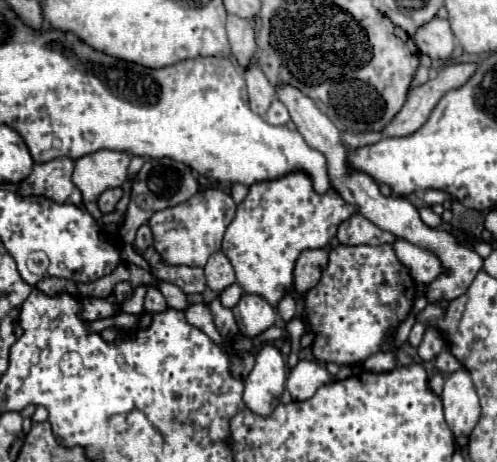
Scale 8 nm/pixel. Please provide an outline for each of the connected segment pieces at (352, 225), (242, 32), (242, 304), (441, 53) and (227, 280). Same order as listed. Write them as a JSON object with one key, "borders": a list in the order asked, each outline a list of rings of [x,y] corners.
{"borders":[[[[354,213],[352,217],[348,217],[348,221],[342,221],[338,225],[336,239],[342,245],[376,245],[376,241],[394,243],[394,235],[392,233],[382,231],[380,227],[372,225],[360,213]]],[[[228,15],[226,21],[228,41],[232,47],[232,55],[236,57],[240,67],[248,67],[254,53],[256,53],[256,39],[254,39],[254,27],[250,21],[240,19],[236,15]]],[[[248,293],[242,295],[242,299],[232,311],[234,311],[240,333],[246,337],[260,335],[262,331],[272,327],[276,321],[276,309],[258,295],[248,295]]],[[[438,17],[432,19],[430,23],[426,23],[424,27],[420,27],[412,39],[418,45],[420,53],[430,55],[434,61],[450,59],[450,55],[456,47],[456,39],[450,29],[450,23],[446,19],[438,19]]],[[[214,253],[210,255],[206,267],[204,267],[204,273],[206,273],[206,283],[212,291],[216,293],[222,293],[226,287],[230,287],[232,283],[236,283],[236,277],[234,277],[234,269],[228,261],[228,257],[224,253]]]]}

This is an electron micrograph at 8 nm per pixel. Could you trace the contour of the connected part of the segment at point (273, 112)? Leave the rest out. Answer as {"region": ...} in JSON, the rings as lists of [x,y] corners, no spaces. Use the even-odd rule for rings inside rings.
{"region":[[[278,99],[272,101],[272,105],[270,105],[268,113],[266,113],[266,121],[268,121],[270,125],[286,125],[286,123],[290,121],[288,109],[286,109]]]}

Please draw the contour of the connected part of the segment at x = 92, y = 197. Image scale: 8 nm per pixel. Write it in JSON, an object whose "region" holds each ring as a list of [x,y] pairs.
{"region":[[[100,149],[96,153],[84,155],[76,159],[72,181],[82,191],[84,207],[96,221],[100,221],[102,213],[96,205],[98,197],[112,187],[120,187],[128,177],[128,165],[132,155],[126,151],[110,151]]]}

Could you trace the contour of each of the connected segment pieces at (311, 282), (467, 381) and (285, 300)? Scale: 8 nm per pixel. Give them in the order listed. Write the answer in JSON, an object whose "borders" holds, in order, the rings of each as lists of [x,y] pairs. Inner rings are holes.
{"borders":[[[[308,249],[300,253],[294,265],[294,289],[298,293],[306,293],[308,289],[312,289],[318,283],[326,263],[328,253],[324,249]]],[[[458,369],[446,377],[444,391],[444,417],[448,427],[456,437],[468,437],[480,419],[480,403],[472,379],[468,377],[466,369]]],[[[284,295],[282,299],[280,299],[280,303],[278,303],[278,313],[280,313],[280,317],[284,319],[284,321],[290,321],[292,317],[294,317],[294,311],[296,311],[296,305],[294,305],[294,299],[290,297],[290,295]]]]}

